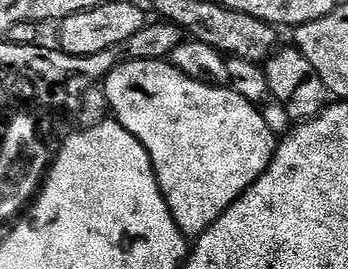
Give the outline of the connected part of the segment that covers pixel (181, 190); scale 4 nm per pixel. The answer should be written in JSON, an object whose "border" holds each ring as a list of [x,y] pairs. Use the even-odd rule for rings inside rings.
{"border":[[[126,61],[123,64],[117,65],[105,77],[104,92],[106,94],[106,103],[113,120],[119,121],[128,132],[136,135],[136,139],[140,139],[140,143],[148,151],[148,155],[152,159],[152,167],[156,171],[156,179],[160,183],[160,191],[168,203],[168,211],[172,211],[172,219],[176,219],[176,227],[180,227],[180,231],[185,233],[187,238],[196,239],[200,234],[206,233],[208,227],[212,227],[212,223],[216,223],[216,219],[220,219],[220,215],[224,215],[224,211],[228,211],[231,203],[248,186],[256,183],[256,179],[260,179],[260,175],[264,175],[264,171],[272,163],[276,148],[274,133],[268,131],[268,123],[264,123],[264,115],[261,108],[248,103],[248,99],[244,99],[244,95],[236,95],[234,89],[221,85],[205,85],[196,79],[188,79],[188,75],[184,75],[166,61]]]}

